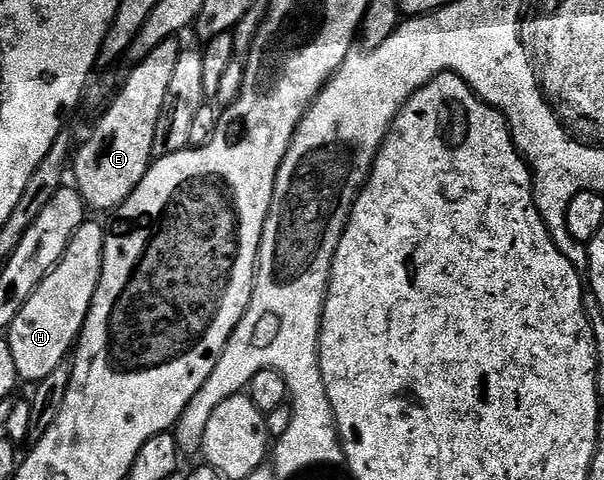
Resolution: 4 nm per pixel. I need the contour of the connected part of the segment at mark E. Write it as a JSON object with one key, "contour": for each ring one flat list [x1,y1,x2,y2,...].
{"contour":[[174,39,159,43,155,51,140,58,129,73,125,86,117,98,105,109,97,126,89,133,85,142,80,142,71,161,71,181,81,192,86,206,93,209,115,211,129,197,129,192,143,179,154,160,153,144,155,127,159,127,159,111,163,111,163,99,167,99,167,86,175,63,179,63,182,42]]}

